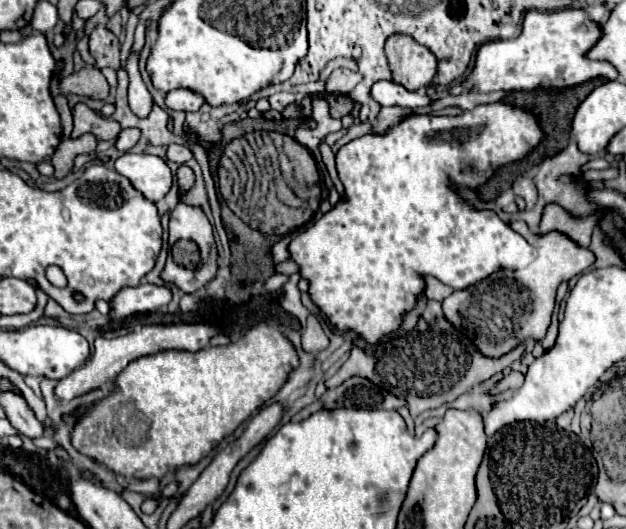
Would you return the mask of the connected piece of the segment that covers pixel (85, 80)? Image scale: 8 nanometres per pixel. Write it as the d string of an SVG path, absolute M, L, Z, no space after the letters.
M82 68L80 72L74 72L70 76L60 76L60 78L54 76L50 82L50 92L54 98L58 94L74 92L80 96L92 96L92 98L106 100L108 82L98 68Z

